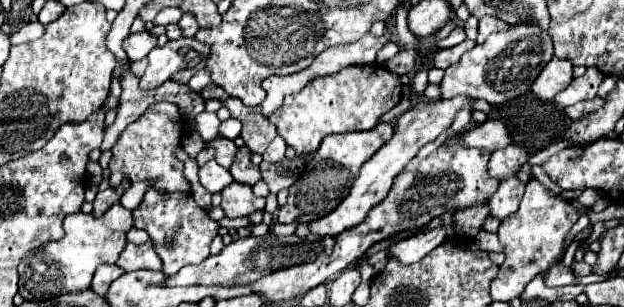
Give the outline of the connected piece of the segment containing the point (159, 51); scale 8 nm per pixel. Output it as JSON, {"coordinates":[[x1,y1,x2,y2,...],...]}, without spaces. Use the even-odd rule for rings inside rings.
{"coordinates":[[180,38,180,40,168,42,162,48,156,46,148,54,148,68,140,76,140,90,144,90,144,92,154,90,154,88,162,86,166,80,170,80,178,70,186,68,186,62,182,62,184,56,178,52,184,46,196,50,200,56,208,56,210,54,208,46,200,44,196,38]]}

